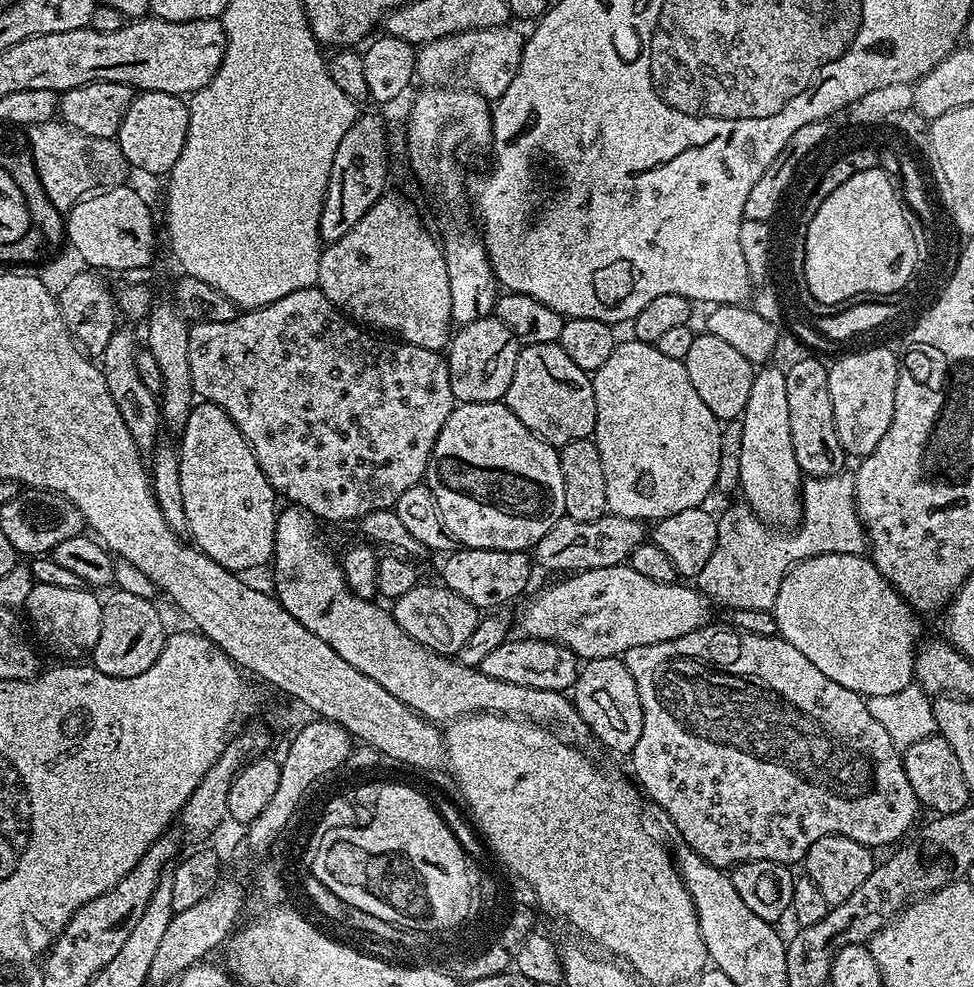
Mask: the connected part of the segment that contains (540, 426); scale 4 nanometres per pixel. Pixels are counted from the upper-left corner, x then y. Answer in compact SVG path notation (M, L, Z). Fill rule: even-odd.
M559 343L521 347L514 366L514 378L506 390L503 403L516 415L518 422L522 422L522 426L553 446L589 439L596 431L592 376L574 366L574 362L570 362L570 354L566 354Z

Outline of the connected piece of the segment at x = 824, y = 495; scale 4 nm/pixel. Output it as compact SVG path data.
M845 470L836 476L818 476L803 481L802 523L795 529L794 534L785 534L761 522L747 503L739 503L726 509L724 513L719 513L718 542L714 546L714 554L710 554L710 562L706 562L706 566L702 566L702 570L694 578L695 587L699 588L709 601L717 605L726 604L730 610L745 608L767 612L775 609L778 590L793 564L831 552L860 554L865 551L866 533L856 509L856 481L851 471Z

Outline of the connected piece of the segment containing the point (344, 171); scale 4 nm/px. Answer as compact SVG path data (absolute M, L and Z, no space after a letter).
M357 115L354 126L350 126L350 130L346 130L342 137L342 142L338 142L334 166L330 166L330 182L320 219L321 241L331 242L349 233L385 194L387 184L388 132L378 117Z

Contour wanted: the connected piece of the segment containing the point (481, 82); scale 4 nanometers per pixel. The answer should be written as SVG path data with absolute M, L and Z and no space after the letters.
M512 27L471 28L469 32L455 32L453 36L443 36L423 45L416 54L415 79L421 80L424 88L463 82L485 100L499 100L501 94L516 80L523 60L525 33Z

